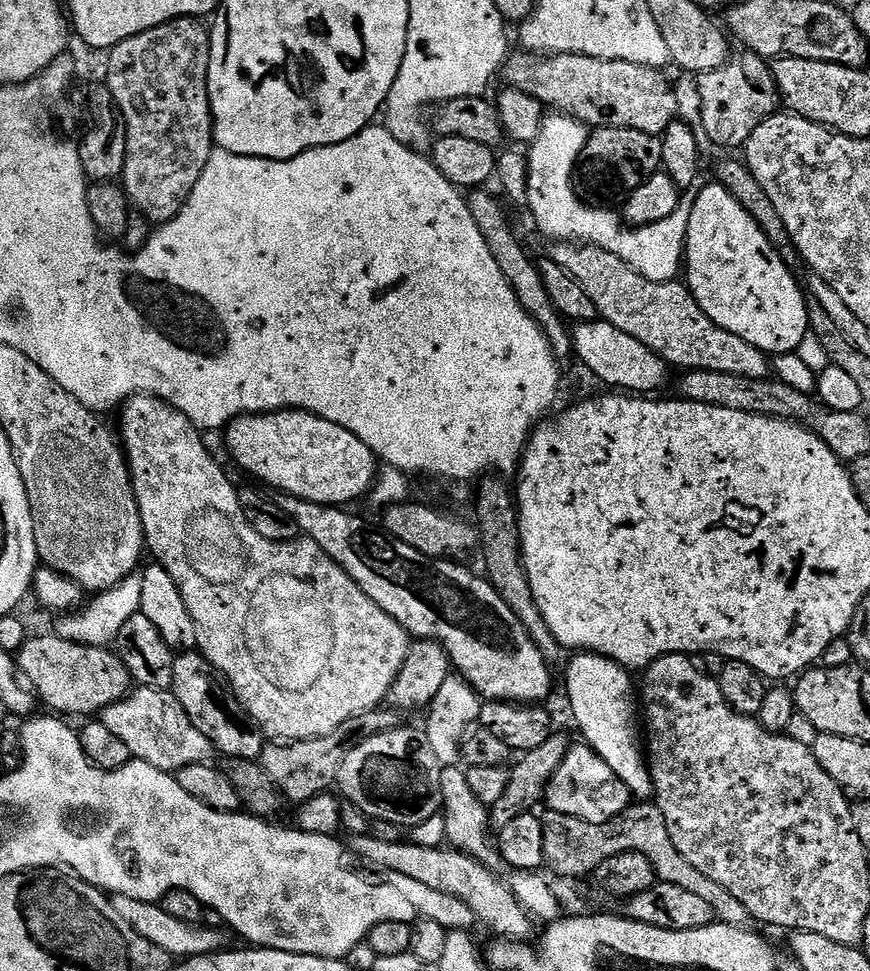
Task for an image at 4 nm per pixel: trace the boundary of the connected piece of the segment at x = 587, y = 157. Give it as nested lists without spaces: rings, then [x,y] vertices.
[[[597,128],[588,137],[588,146],[576,169],[576,193],[589,206],[607,209],[627,201],[662,168],[662,139],[629,128]]]

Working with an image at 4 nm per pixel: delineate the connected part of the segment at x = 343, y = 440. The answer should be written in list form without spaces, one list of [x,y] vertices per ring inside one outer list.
[[[285,410],[258,417],[241,417],[232,421],[226,429],[228,452],[232,460],[244,472],[249,472],[256,480],[277,488],[284,496],[299,500],[309,500],[314,504],[327,506],[352,506],[355,500],[373,491],[378,475],[378,458],[354,434],[334,426],[317,416],[299,410]]]

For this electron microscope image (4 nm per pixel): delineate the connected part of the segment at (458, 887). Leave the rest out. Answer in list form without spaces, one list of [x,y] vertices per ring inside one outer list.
[[[360,834],[353,840],[356,840],[352,844],[353,850],[361,852],[366,859],[381,864],[379,867],[383,871],[397,872],[428,886],[432,891],[461,900],[473,912],[475,919],[480,924],[484,923],[496,938],[503,938],[508,942],[524,942],[529,939],[533,921],[516,901],[516,895],[501,877],[500,880],[496,877],[497,873],[493,869],[485,868],[472,856],[465,856],[455,850],[444,852],[443,847],[423,848],[411,842],[378,841],[371,834]]]

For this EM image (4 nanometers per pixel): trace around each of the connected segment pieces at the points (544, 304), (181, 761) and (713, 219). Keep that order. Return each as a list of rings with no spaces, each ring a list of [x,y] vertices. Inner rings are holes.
[[[488,190],[473,191],[467,197],[467,202],[470,214],[482,234],[482,238],[486,238],[486,246],[490,246],[490,254],[494,254],[494,262],[498,262],[498,270],[502,270],[506,282],[510,282],[518,302],[526,310],[526,314],[530,318],[534,318],[534,322],[542,330],[542,334],[547,338],[550,350],[556,356],[557,361],[565,362],[564,360],[568,359],[571,361],[574,356],[573,333],[564,317],[554,306],[554,302],[544,285],[544,280],[540,276],[537,261],[535,259],[532,261],[528,257],[528,252],[520,245],[515,230],[508,225],[508,216],[504,213],[503,206],[488,193]]]
[[[137,687],[123,700],[104,709],[102,723],[114,738],[126,744],[126,750],[139,763],[149,764],[162,772],[175,774],[181,768],[195,764],[213,763],[211,742],[190,722],[186,710],[168,692],[155,692],[152,688]]]
[[[713,182],[713,184],[706,185],[704,189],[702,188],[703,187],[695,193],[697,196],[696,201],[692,204],[692,212],[689,211],[687,213],[688,229],[686,230],[686,242],[684,243],[683,263],[686,265],[686,276],[688,272],[688,280],[686,279],[688,291],[692,293],[692,297],[696,299],[698,306],[708,315],[710,320],[714,321],[722,330],[726,330],[730,334],[736,334],[738,338],[742,338],[742,342],[746,342],[751,348],[756,348],[759,352],[765,353],[772,358],[775,358],[775,356],[784,358],[789,354],[795,353],[800,343],[803,342],[805,336],[809,335],[810,332],[808,326],[809,301],[806,299],[806,292],[802,287],[801,281],[799,284],[799,282],[792,277],[795,276],[793,269],[784,263],[784,259],[782,259],[779,252],[777,252],[773,244],[768,241],[768,235],[760,229],[760,223],[732,197],[731,192],[729,192],[723,184]]]

